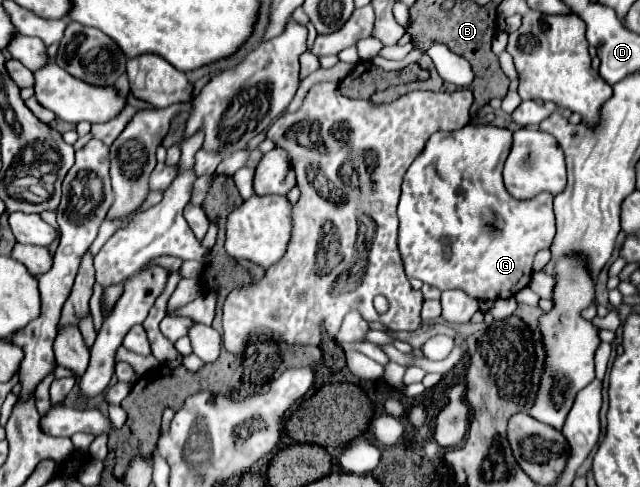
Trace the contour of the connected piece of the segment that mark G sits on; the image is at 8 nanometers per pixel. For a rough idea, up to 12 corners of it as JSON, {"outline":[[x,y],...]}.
{"outline":[[511,130],[437,132],[399,200],[405,272],[511,298],[555,236],[503,186]]}

